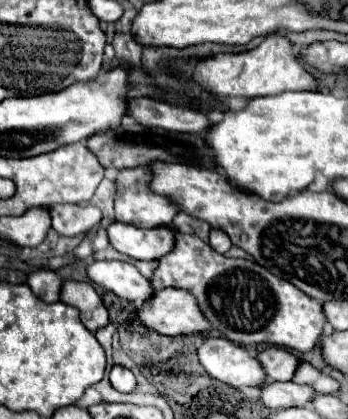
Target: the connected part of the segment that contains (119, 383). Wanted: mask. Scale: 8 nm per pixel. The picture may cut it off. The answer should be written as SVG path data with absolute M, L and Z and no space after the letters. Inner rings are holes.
M113 366L111 368L111 386L119 392L133 392L135 390L135 374L123 366Z

